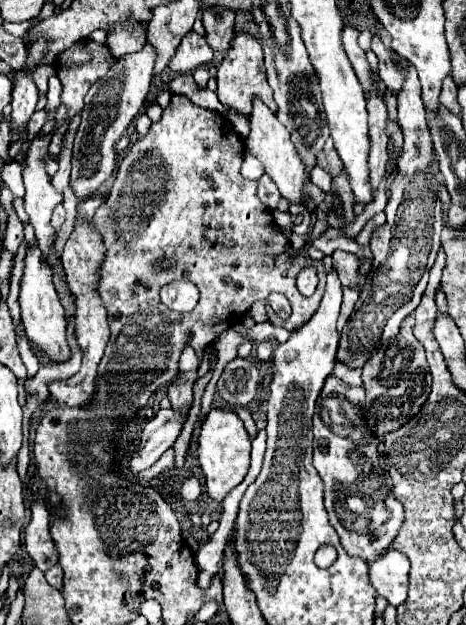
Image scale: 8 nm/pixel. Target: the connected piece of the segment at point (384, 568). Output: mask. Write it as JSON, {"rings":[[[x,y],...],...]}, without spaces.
{"rings":[[[389,548],[387,554],[369,564],[369,578],[379,596],[387,598],[391,606],[399,606],[407,600],[409,558]]]}

